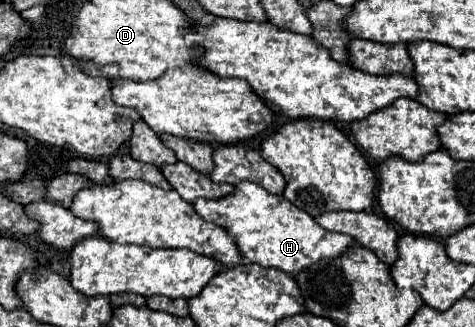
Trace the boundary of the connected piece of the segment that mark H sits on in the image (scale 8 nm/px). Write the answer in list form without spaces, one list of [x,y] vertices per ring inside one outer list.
[[[250,181],[238,183],[232,195],[214,201],[198,199],[194,209],[202,215],[202,219],[226,227],[234,235],[246,259],[262,267],[278,267],[290,275],[298,275],[298,271],[304,271],[320,259],[338,259],[338,255],[354,245],[350,235],[326,231],[314,221],[312,215],[300,207],[294,207],[286,197],[270,195],[266,189]]]

